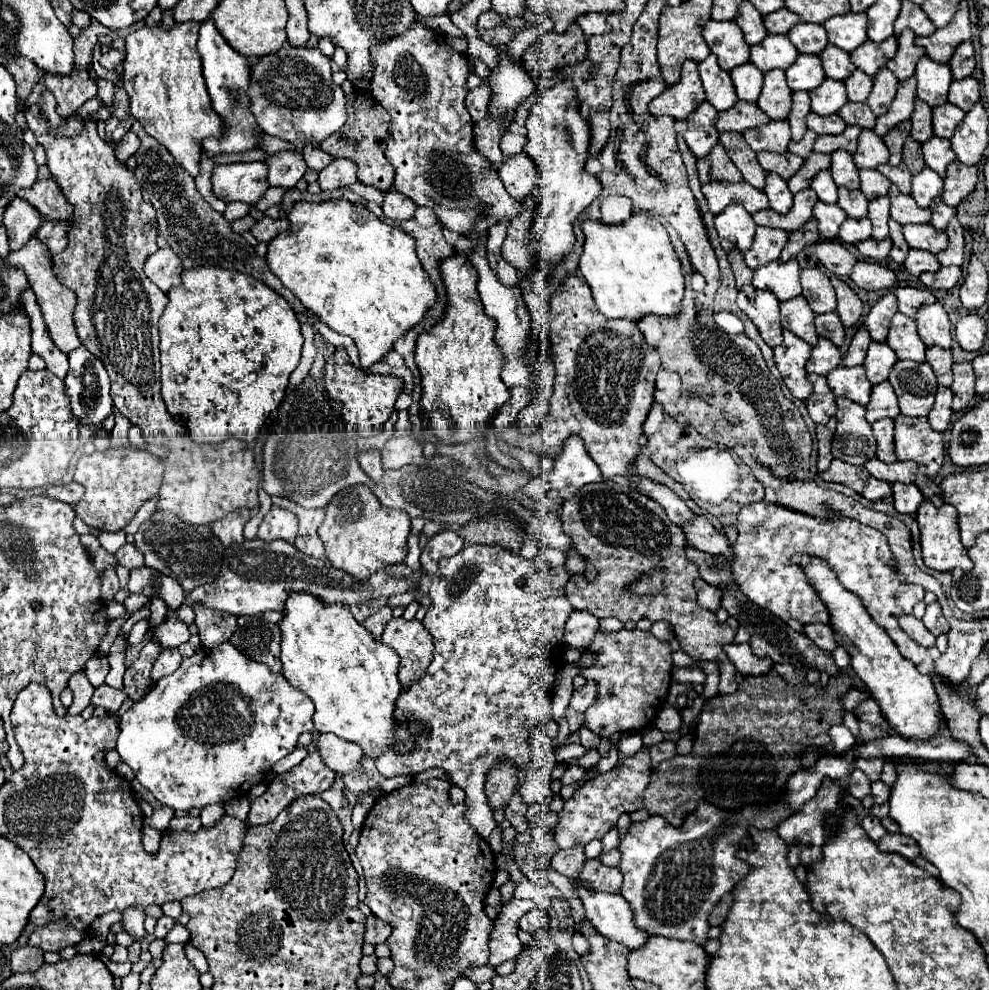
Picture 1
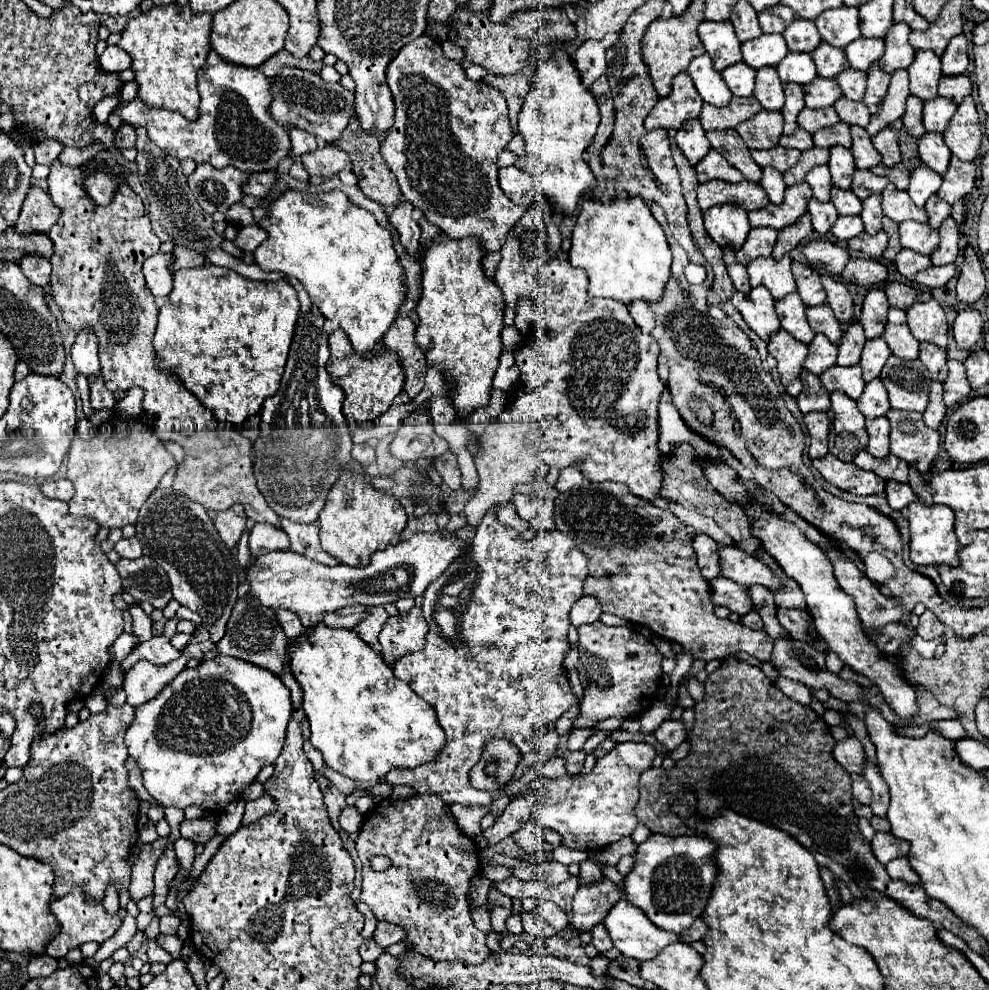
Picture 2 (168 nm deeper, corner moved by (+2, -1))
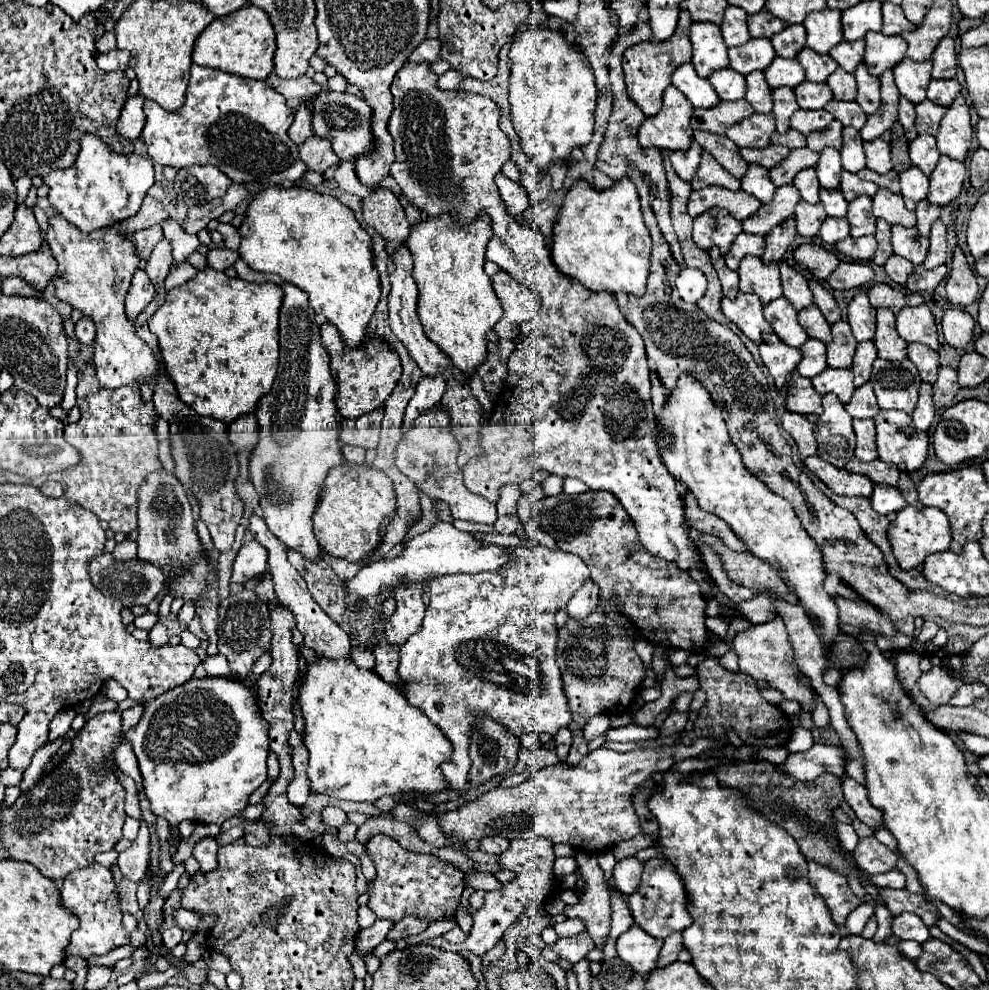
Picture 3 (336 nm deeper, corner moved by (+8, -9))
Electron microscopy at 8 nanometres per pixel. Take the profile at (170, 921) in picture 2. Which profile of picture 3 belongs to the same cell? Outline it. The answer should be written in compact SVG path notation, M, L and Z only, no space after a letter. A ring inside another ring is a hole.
M172 926L168 930L162 930L162 942L164 942L164 946L166 948L174 948L176 944L182 942L182 934L184 934L184 930L180 926Z

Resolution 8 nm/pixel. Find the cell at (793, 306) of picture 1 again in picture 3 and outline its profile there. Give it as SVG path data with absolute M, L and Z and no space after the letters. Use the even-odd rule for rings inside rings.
M784 296L764 306L764 318L788 346L800 348L808 340L804 328L798 324L794 306Z

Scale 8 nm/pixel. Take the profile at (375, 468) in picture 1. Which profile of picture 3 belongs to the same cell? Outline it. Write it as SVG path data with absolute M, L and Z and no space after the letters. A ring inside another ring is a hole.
M342 446L342 454L346 458L346 462L354 462L354 464L364 464L364 448L360 446Z

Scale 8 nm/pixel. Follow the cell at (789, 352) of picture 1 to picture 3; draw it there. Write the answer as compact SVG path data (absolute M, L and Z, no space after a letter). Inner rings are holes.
M770 332L770 334L762 336L762 342L760 342L760 358L762 358L764 366L768 368L770 376L774 378L776 390L782 396L786 396L786 384L788 384L792 372L796 370L798 362L802 360L800 350L790 348L774 332Z

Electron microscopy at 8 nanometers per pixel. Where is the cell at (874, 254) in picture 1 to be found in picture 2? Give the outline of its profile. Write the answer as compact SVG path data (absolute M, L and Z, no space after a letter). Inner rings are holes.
M880 230L880 232L874 234L874 236L862 232L860 236L848 240L848 248L858 250L858 252L870 256L870 258L880 258L880 256L884 254L886 246L888 246L888 236L886 236L884 230Z

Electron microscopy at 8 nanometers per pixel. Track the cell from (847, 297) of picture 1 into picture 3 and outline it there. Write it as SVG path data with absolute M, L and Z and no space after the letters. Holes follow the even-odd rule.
M810 280L810 290L812 290L812 294L814 294L814 304L822 310L824 318L826 318L830 324L834 324L834 320L840 318L840 308L838 308L834 296L832 296L820 282L816 282L816 280Z

